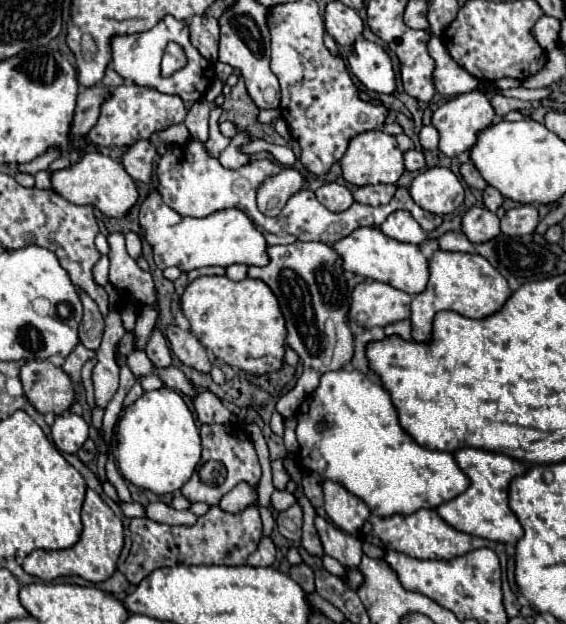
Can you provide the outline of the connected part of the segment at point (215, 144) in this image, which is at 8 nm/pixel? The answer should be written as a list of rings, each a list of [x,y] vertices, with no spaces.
[[[214,108],[214,110],[212,110],[212,116],[210,116],[210,136],[208,136],[208,140],[204,142],[206,152],[208,152],[210,156],[214,156],[214,158],[218,158],[218,156],[226,150],[226,146],[230,144],[230,138],[222,136],[220,130],[218,130],[218,116],[220,116],[220,112],[222,112],[220,108]]]

